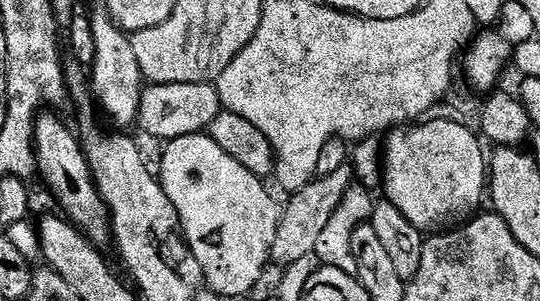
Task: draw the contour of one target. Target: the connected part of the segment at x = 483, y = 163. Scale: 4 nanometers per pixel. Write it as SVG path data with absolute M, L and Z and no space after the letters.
M421 122L408 128L397 128L383 142L383 189L384 197L415 228L422 232L437 232L442 227L464 223L478 213L477 205L487 194L487 154L481 151L482 139L468 130L468 125L459 122Z

